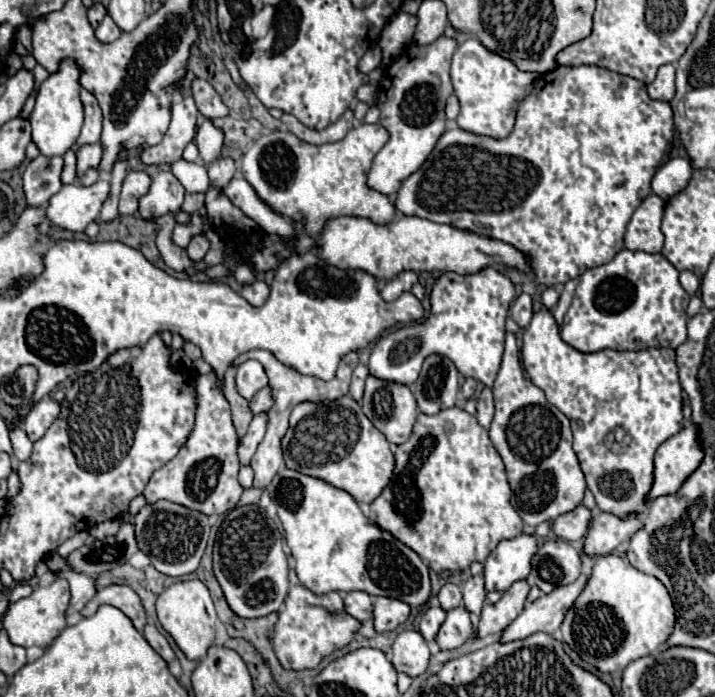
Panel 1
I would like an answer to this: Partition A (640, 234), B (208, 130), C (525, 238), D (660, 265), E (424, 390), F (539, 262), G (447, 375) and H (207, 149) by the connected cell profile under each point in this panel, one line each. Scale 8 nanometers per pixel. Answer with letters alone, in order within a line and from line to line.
A
B H
C F
D
E G

